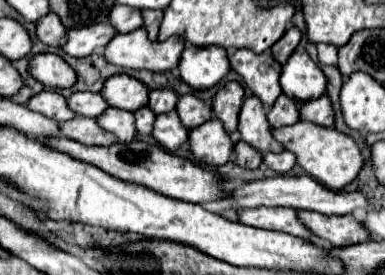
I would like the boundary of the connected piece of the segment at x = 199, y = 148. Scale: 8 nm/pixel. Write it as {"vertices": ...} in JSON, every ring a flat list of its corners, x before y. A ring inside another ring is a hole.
{"vertices":[[210,119,200,127,194,127,188,133,190,153,210,167,224,165,234,149,234,143,222,129,222,123,218,119]]}

